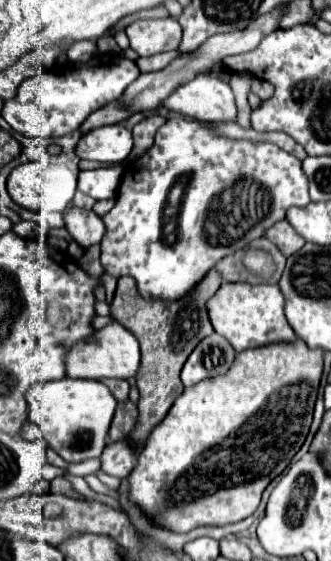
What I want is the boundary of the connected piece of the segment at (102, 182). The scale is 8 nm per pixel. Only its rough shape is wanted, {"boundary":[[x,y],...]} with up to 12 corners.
{"boundary":[[122,166],[82,170],[78,190],[94,200],[114,198]]}

